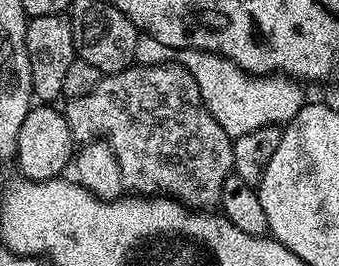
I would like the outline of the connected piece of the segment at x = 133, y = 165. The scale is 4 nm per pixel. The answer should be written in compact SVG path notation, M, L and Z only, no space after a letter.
M135 63L129 65L124 71L103 76L102 81L96 83L96 87L92 87L92 91L88 91L88 95L69 98L65 104L64 112L75 142L85 143L101 139L109 143L114 149L116 159L120 163L122 184L127 190L133 191L138 195L165 195L173 197L181 201L183 205L193 207L199 211L209 210L211 207L219 204L220 191L224 187L224 179L231 176L234 167L234 143L231 137L224 131L224 127L220 127L220 123L216 123L216 119L208 111L208 107L200 95L200 87L196 87L196 79L182 64L139 65Z

